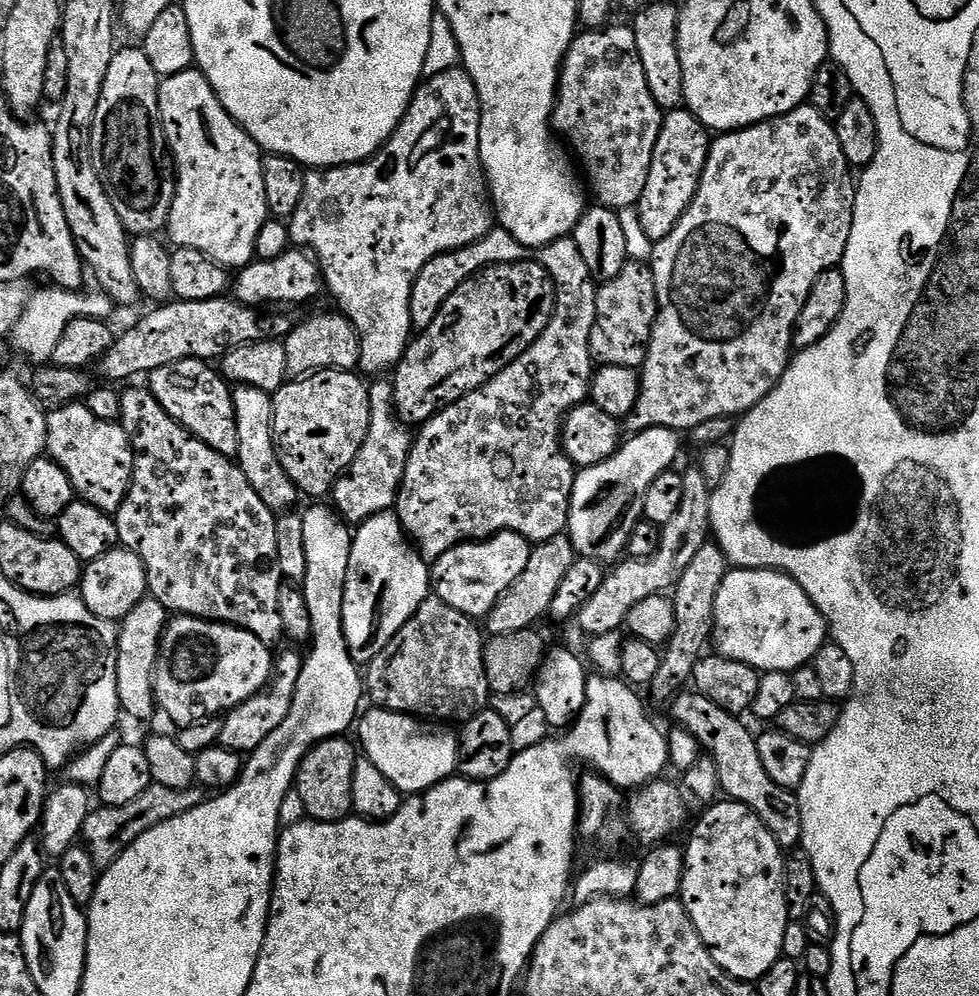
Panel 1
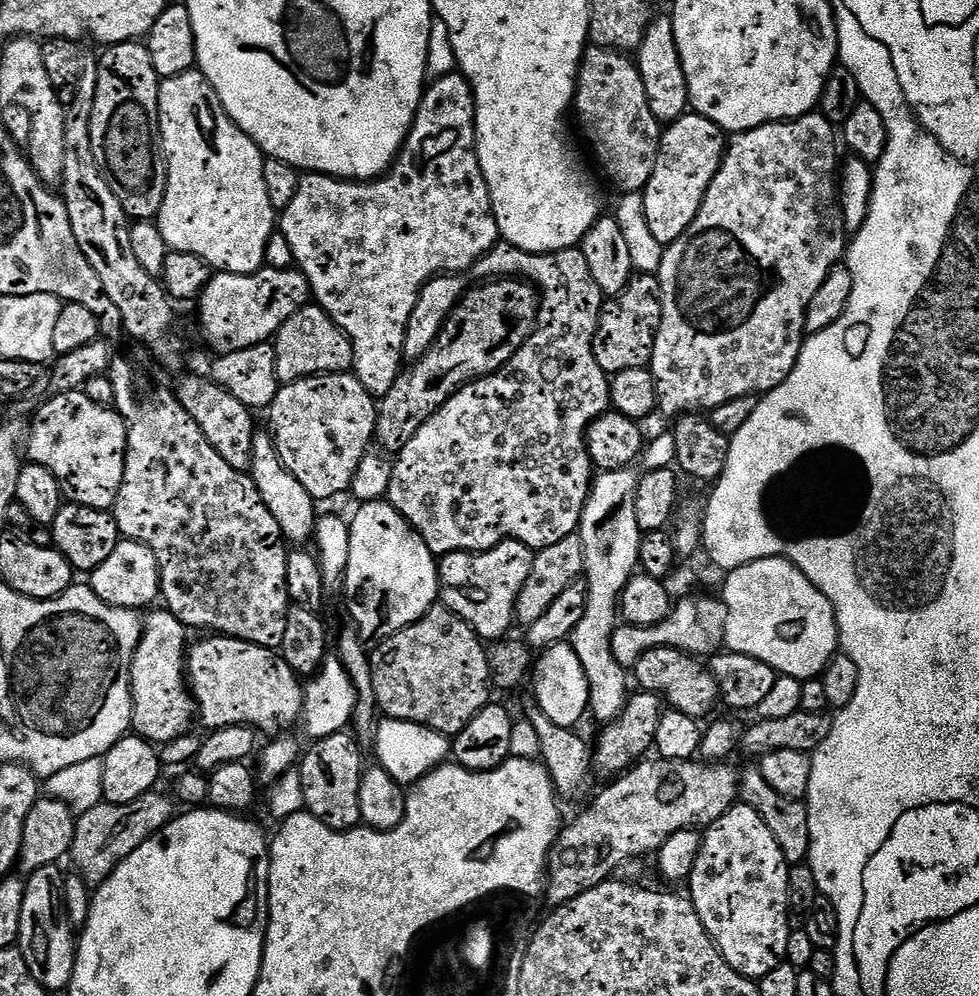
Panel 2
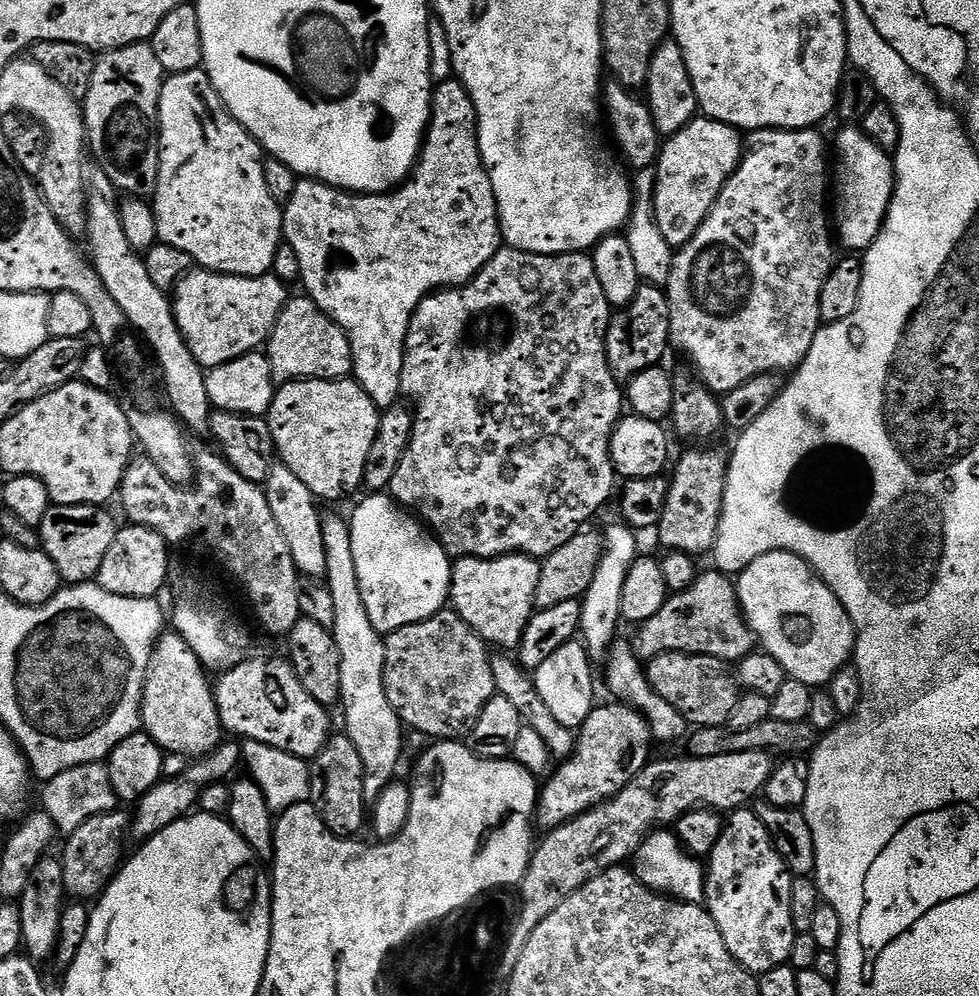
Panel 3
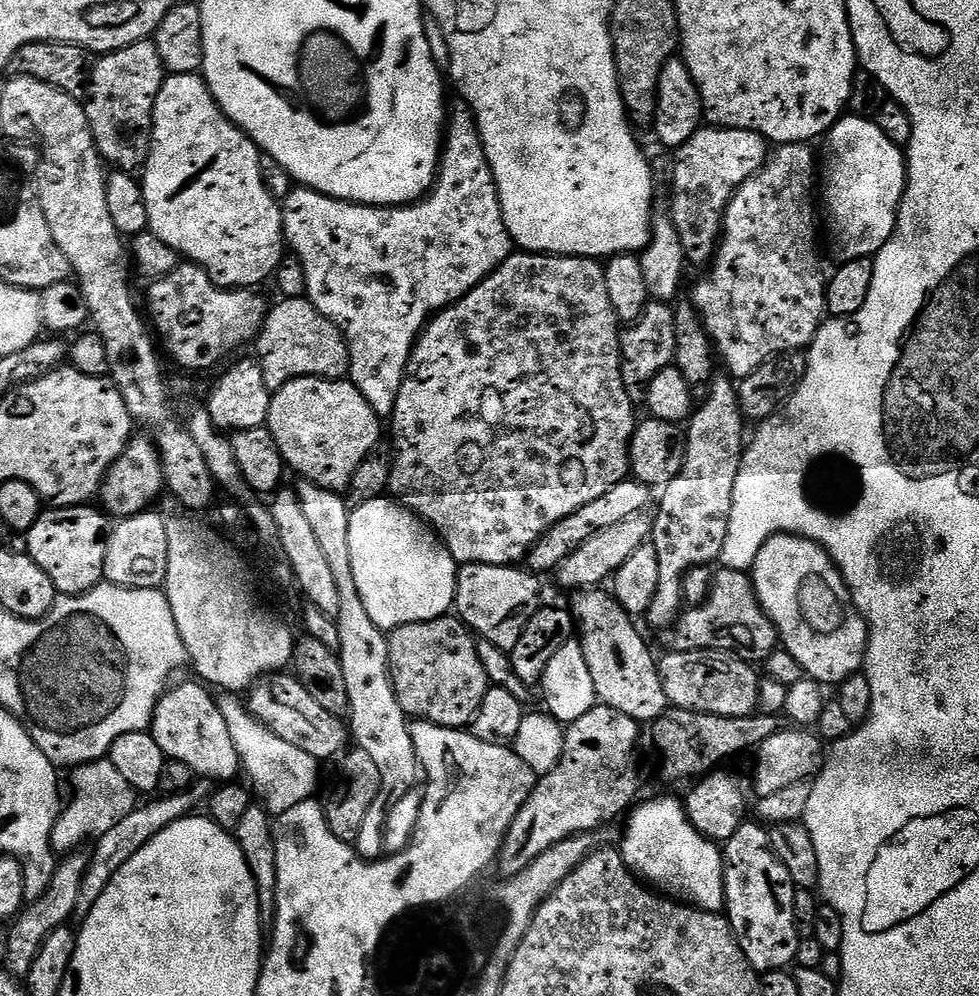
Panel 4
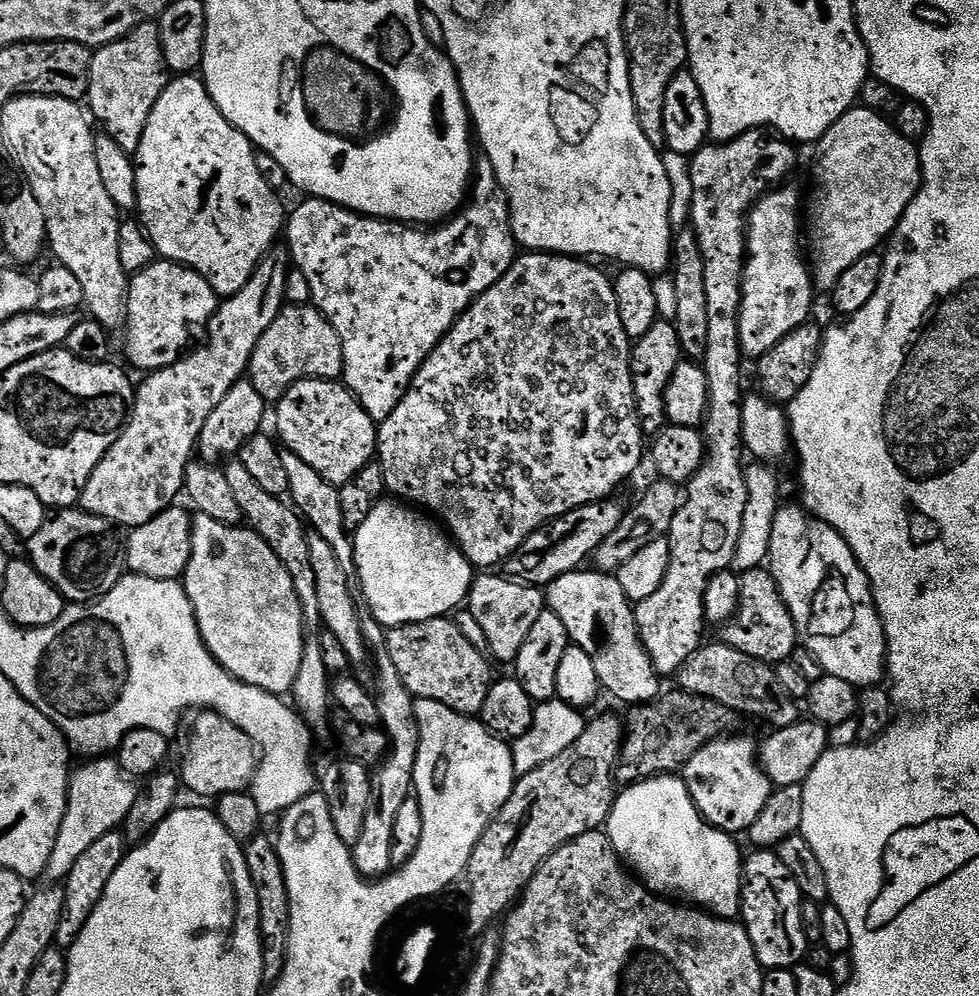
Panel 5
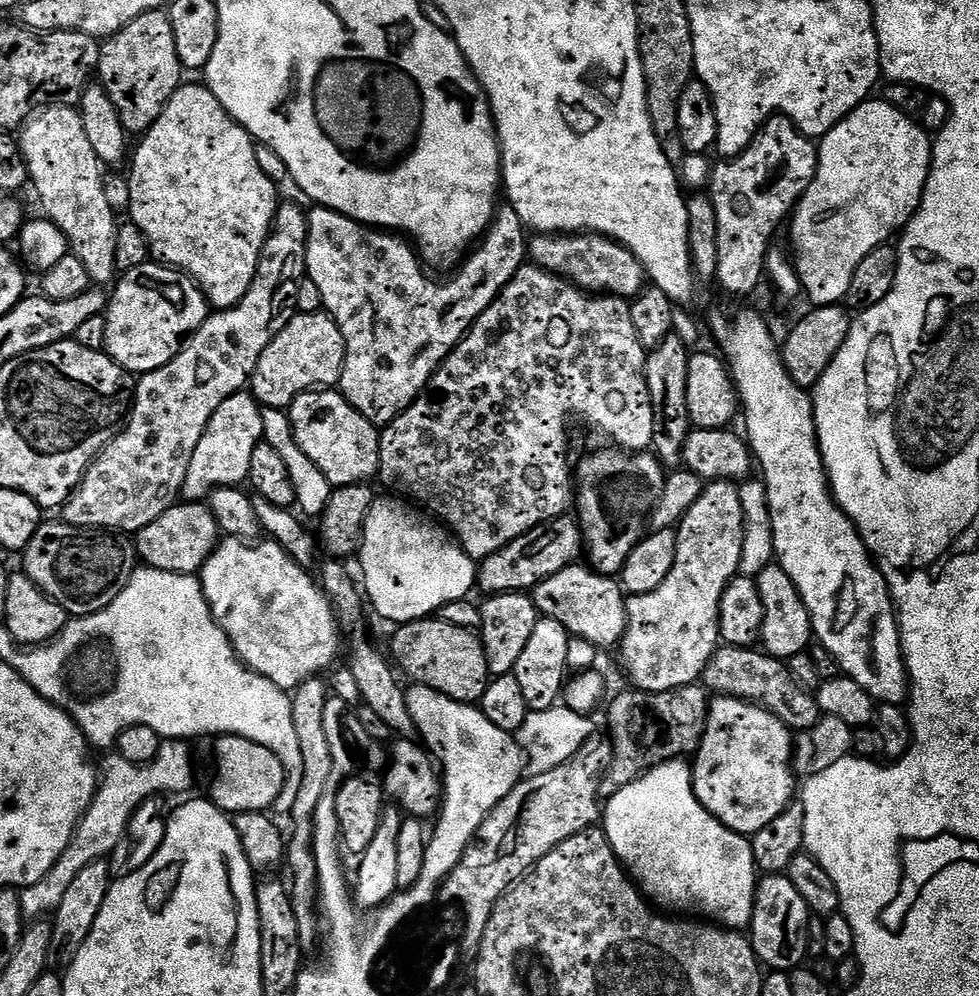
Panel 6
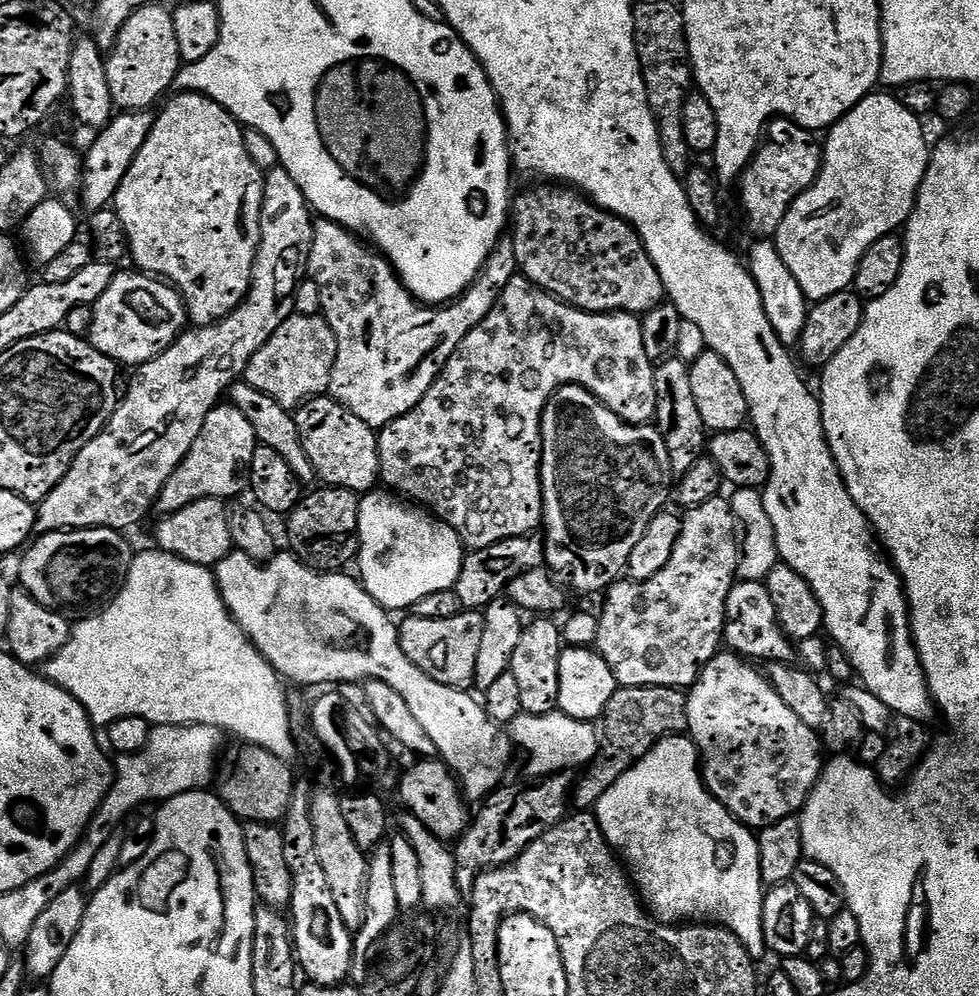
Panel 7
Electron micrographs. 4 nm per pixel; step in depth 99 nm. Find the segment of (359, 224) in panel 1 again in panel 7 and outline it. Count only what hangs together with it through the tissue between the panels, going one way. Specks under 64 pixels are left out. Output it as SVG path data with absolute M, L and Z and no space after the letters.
M317 219L314 223L314 242L310 246L310 262L307 279L318 286L318 294L322 294L320 311L325 322L334 330L334 338L338 342L338 354L334 362L334 370L330 374L330 386L327 395L337 400L342 407L350 410L354 418L362 418L366 426L379 430L390 422L402 418L434 386L440 371L450 362L454 350L460 348L462 338L474 330L494 310L502 290L518 274L516 255L511 239L501 239L490 258L484 263L484 269L476 277L476 281L455 300L443 306L429 306L420 303L409 288L400 281L388 259L375 247L369 246L355 232L343 228L338 222Z

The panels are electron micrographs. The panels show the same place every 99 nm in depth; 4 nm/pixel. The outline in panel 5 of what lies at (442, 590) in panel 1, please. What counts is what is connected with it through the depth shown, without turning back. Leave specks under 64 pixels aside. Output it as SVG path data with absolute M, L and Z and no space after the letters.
M480 574L473 579L472 589L468 592L467 611L478 618L482 631L486 633L486 642L490 642L490 653L500 660L514 662L518 658L518 650L522 650L522 642L530 634L538 614L546 611L545 593L539 587L525 584L507 575Z

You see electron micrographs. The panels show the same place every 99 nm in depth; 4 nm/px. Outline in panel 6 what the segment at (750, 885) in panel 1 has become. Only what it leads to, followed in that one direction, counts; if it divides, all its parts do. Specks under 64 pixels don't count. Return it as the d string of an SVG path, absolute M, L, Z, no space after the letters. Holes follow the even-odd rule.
M764 874L759 877L754 898L750 939L761 965L772 970L799 968L808 956L810 913L802 894L794 890L787 874ZM769 964L769 965L768 965Z

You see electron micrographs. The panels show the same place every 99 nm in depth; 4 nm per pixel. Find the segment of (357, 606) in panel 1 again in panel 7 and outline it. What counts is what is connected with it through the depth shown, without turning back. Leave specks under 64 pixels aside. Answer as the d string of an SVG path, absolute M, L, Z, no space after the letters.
M373 490L367 493L360 501L360 550L358 553L360 572L358 571L358 576L364 589L382 607L389 610L395 610L395 608L412 610L428 594L438 594L438 590L455 589L466 555L464 543L460 541L458 533L445 520L433 516L423 507L413 506L387 491L384 491L385 493L380 491Z

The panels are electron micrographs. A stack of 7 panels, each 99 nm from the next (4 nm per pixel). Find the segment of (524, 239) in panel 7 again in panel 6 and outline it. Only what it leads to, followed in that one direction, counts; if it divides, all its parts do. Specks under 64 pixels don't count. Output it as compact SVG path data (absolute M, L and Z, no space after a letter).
M536 234L529 239L527 259L537 268L544 268L556 276L563 276L570 284L576 285L589 294L607 294L621 298L635 298L646 286L642 262L629 248L623 248L617 240L609 236L595 234Z

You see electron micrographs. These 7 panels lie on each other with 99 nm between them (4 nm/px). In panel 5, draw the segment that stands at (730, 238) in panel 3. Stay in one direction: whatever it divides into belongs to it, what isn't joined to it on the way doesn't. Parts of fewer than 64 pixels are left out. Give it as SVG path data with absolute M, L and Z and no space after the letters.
M777 186L764 193L746 217L746 259L740 307L740 351L749 361L759 361L786 334L809 323L814 281L809 261L800 253L802 204L800 192Z

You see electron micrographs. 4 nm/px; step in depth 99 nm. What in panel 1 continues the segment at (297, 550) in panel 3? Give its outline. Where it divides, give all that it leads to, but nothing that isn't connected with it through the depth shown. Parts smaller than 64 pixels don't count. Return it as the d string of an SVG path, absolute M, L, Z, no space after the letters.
M236 386L232 388L232 401L234 418L238 422L238 454L234 460L239 464L242 474L246 474L246 482L254 486L258 498L266 502L266 506L273 514L283 514L295 509L298 489L290 474L286 474L274 446L272 423L276 406L273 397L257 388Z

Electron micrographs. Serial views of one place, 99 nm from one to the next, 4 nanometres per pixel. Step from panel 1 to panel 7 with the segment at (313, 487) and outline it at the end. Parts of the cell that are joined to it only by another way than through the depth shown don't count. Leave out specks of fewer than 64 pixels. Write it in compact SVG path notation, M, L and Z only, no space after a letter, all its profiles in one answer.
M325 394L315 396L295 409L294 419L302 450L306 450L306 458L310 458L317 477L325 485L345 488L357 494L367 494L377 487L380 480L380 445L377 433L366 426L362 418L354 418L350 410Z

